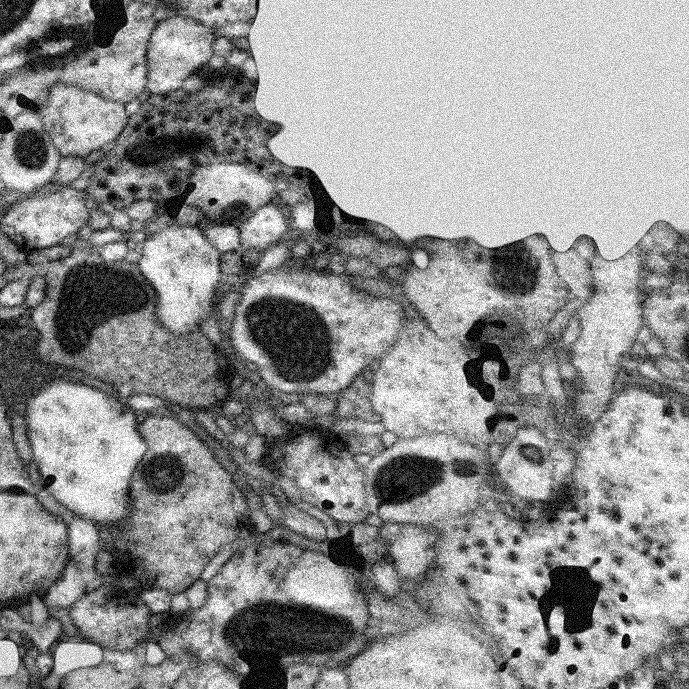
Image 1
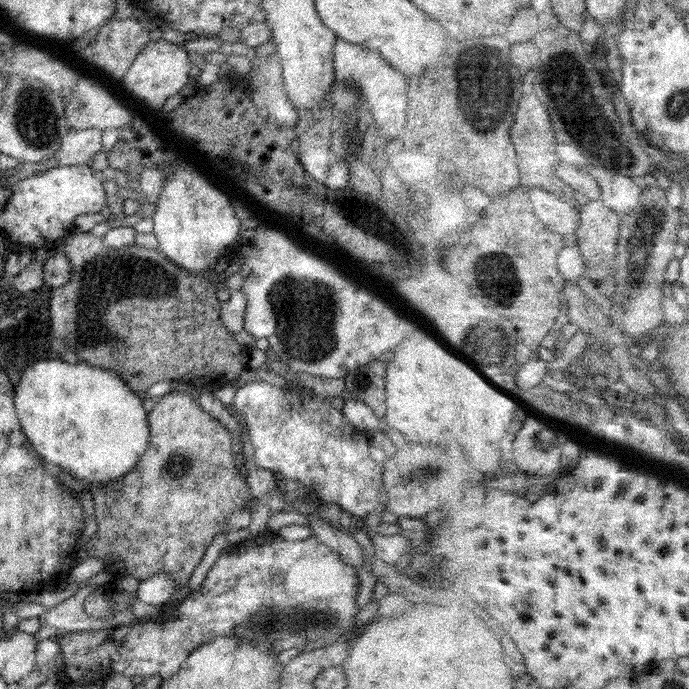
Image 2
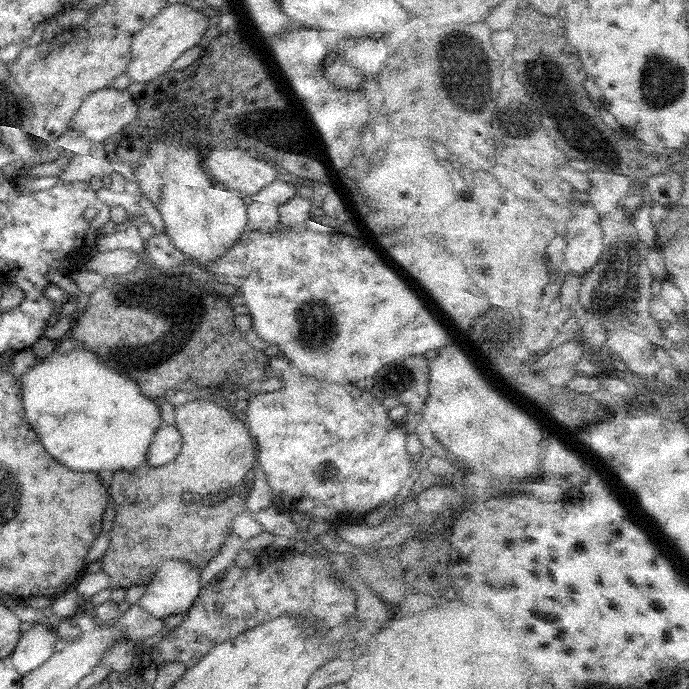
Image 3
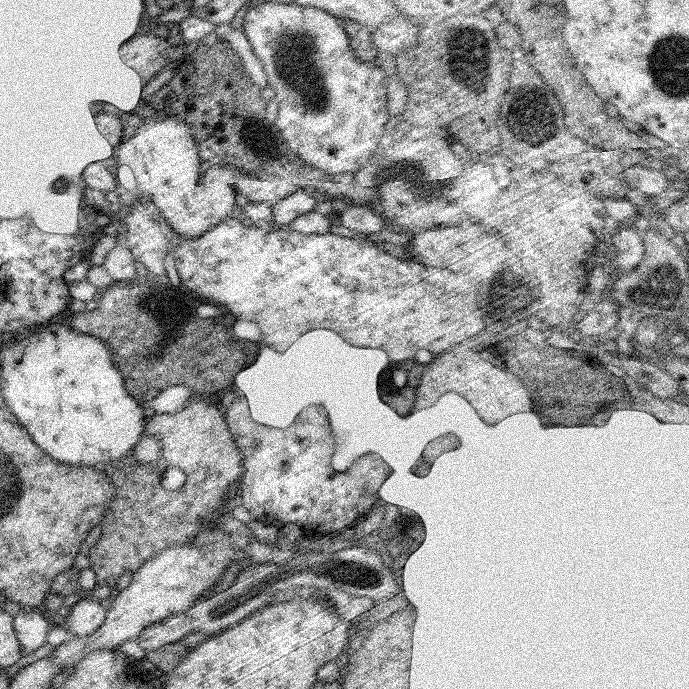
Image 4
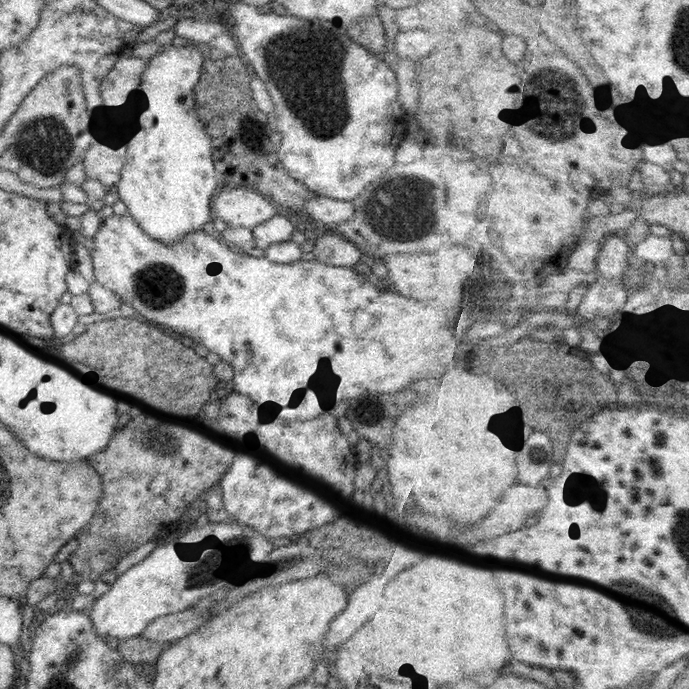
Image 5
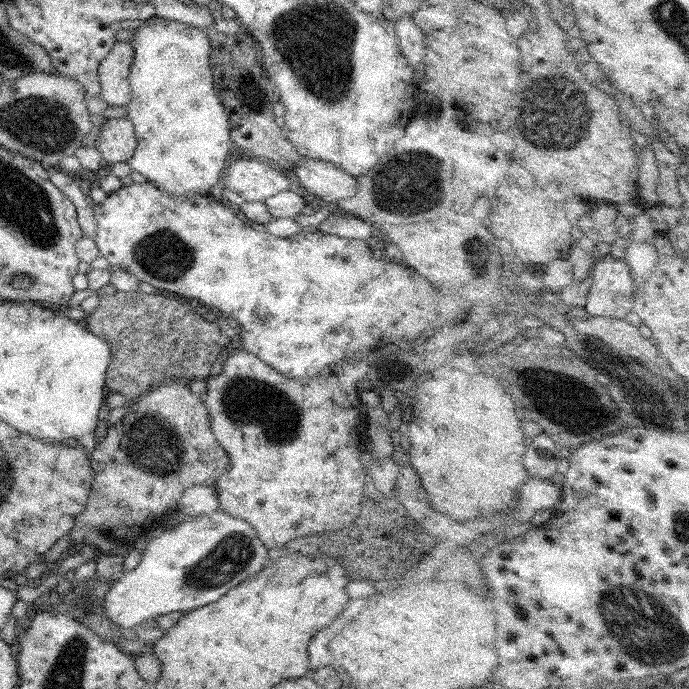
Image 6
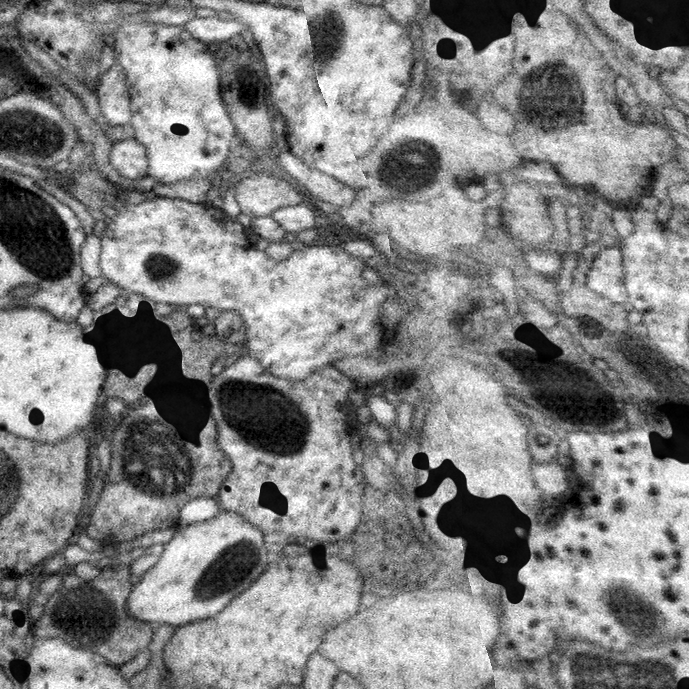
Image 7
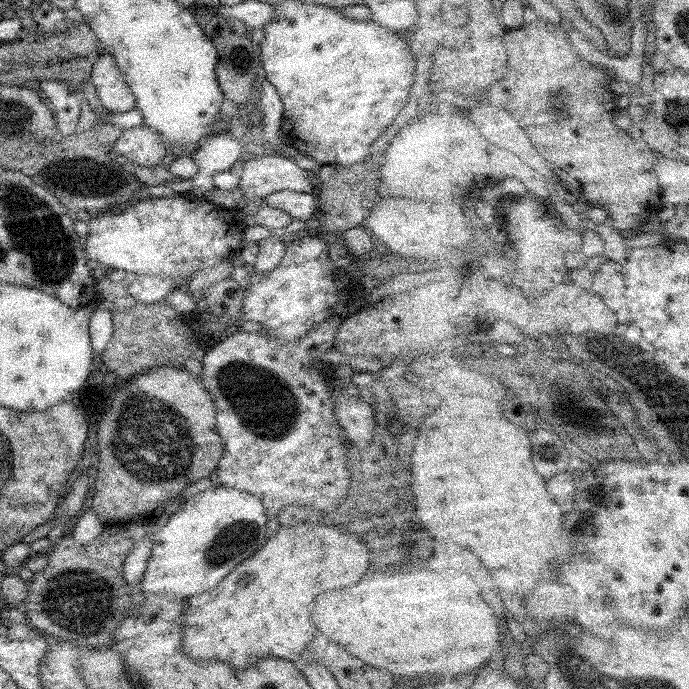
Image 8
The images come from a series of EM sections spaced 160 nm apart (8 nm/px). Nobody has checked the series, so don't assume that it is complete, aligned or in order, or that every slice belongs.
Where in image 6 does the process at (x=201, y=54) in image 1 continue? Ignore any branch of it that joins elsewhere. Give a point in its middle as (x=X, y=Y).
(x=114, y=72)

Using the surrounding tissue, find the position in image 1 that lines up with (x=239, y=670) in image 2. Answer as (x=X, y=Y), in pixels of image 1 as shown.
(x=235, y=676)

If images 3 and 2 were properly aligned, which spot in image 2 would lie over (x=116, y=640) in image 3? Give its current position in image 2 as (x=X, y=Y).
(x=99, y=634)

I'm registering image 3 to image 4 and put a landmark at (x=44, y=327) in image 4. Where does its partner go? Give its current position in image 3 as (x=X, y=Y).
(x=51, y=328)

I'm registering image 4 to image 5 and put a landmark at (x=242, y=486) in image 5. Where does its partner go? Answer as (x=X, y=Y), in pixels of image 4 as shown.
(x=252, y=491)

